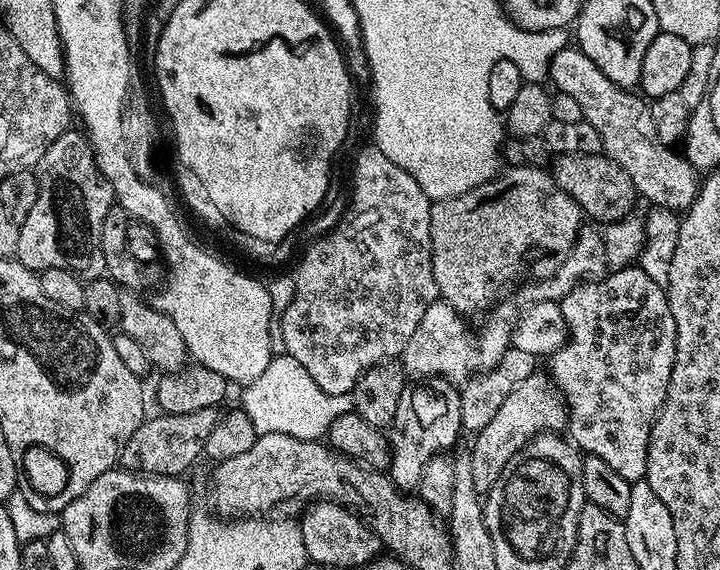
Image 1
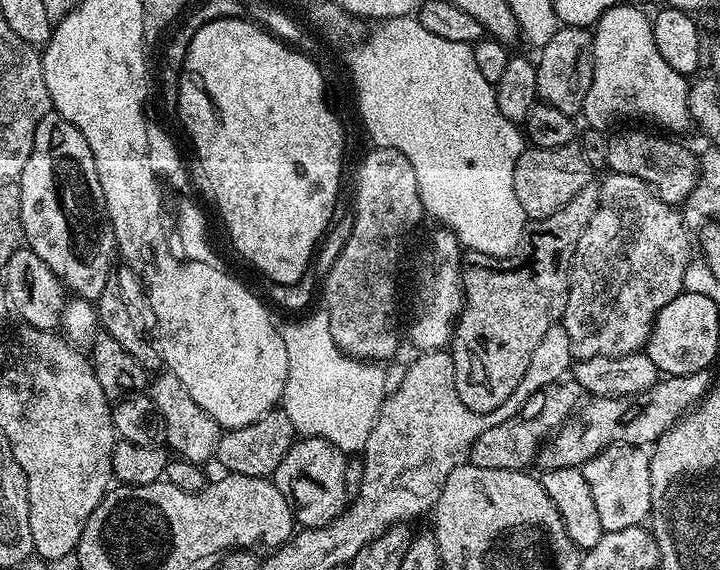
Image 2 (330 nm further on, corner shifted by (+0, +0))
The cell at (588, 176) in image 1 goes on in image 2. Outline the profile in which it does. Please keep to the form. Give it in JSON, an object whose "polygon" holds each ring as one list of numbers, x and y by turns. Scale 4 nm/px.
{"polygon":[[579,143,557,148,528,146,518,162,514,162,514,198,518,198,518,206,522,206,529,221,544,220,565,208,578,190,589,187,591,176,594,176,594,169,586,162]]}

